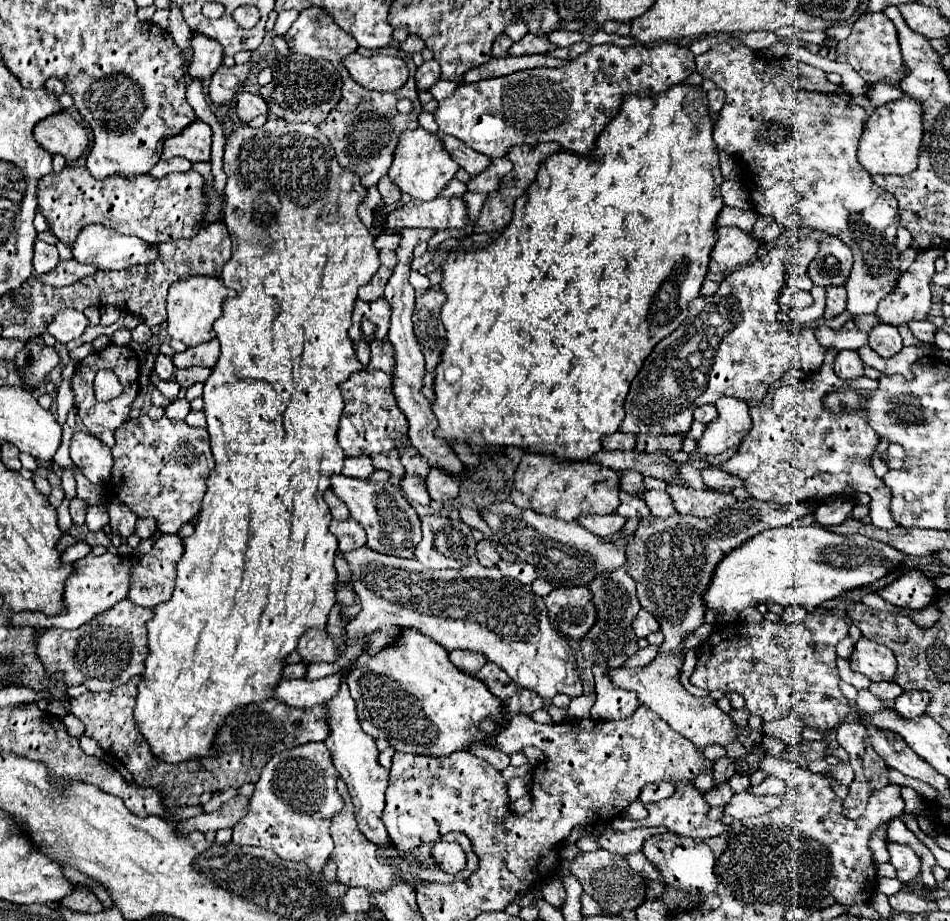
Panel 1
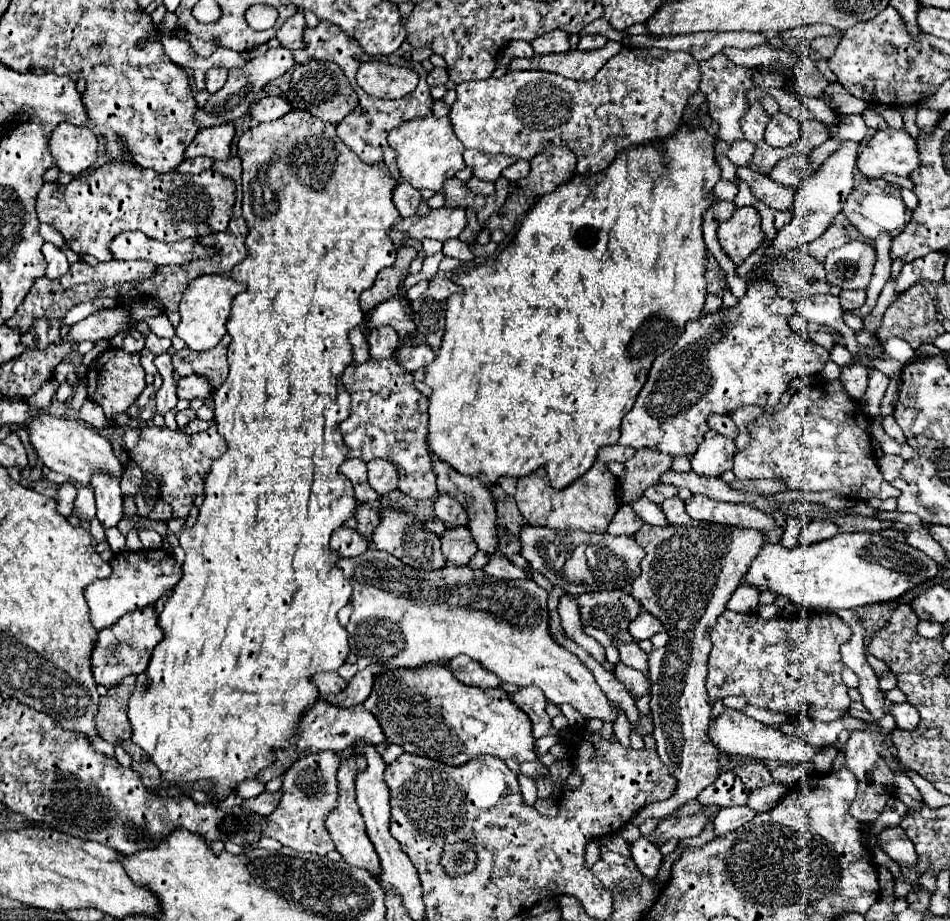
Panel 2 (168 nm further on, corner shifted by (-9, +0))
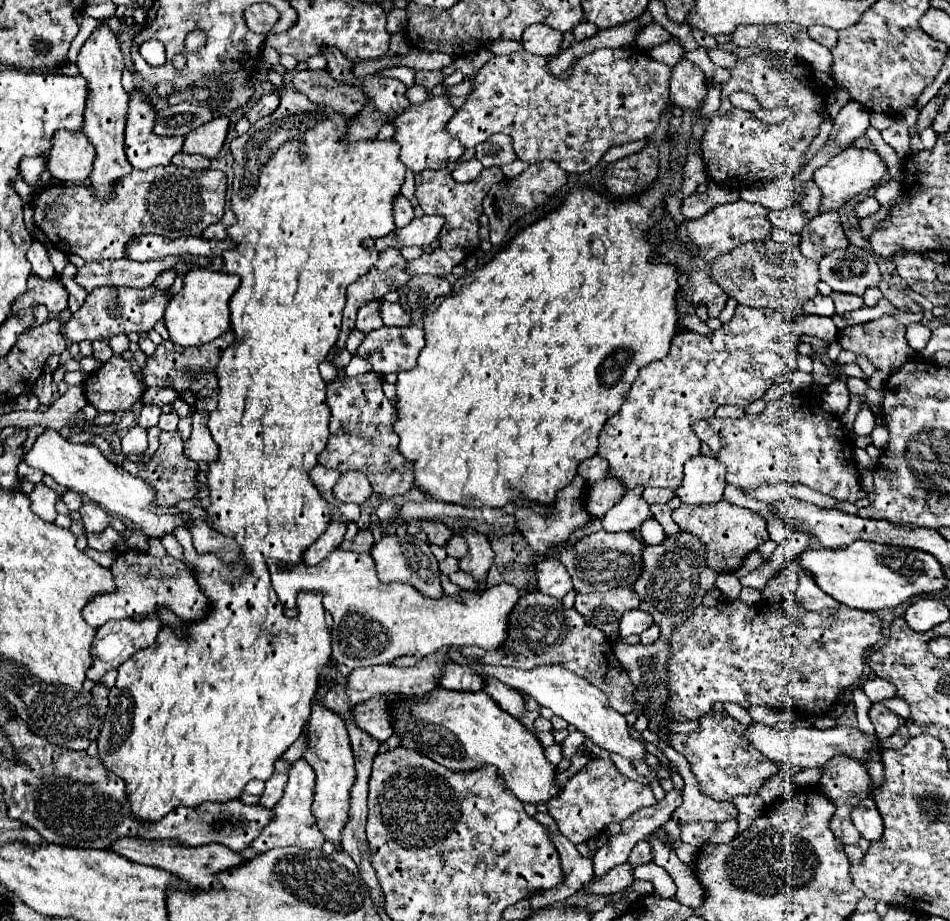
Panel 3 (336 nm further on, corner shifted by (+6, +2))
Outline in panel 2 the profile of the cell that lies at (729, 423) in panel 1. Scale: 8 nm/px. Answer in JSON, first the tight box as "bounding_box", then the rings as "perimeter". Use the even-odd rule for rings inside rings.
{"bounding_box":[691,436,735,476],"perimeter":[[[713,436],[699,444],[699,450],[695,452],[691,460],[691,468],[697,474],[705,476],[719,476],[725,470],[733,468],[733,456],[735,456],[735,440],[727,436]]]}

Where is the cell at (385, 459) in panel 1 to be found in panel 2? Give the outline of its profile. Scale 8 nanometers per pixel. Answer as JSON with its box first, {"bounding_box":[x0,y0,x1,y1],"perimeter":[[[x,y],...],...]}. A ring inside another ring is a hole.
{"bounding_box":[367,458,399,494],"perimeter":[[[375,458],[375,460],[367,462],[367,468],[369,468],[369,480],[367,482],[379,494],[387,494],[387,492],[397,488],[399,472],[397,472],[397,466],[393,462],[383,460],[383,458]]]}

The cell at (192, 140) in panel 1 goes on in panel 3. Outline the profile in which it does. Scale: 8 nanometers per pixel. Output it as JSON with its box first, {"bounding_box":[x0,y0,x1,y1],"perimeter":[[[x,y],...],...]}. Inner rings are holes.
{"bounding_box":[182,116,228,158],"perimeter":[[[216,116],[214,120],[210,120],[208,124],[192,130],[182,146],[184,154],[202,154],[206,158],[216,158],[218,152],[224,146],[226,134],[228,134],[228,116]]]}

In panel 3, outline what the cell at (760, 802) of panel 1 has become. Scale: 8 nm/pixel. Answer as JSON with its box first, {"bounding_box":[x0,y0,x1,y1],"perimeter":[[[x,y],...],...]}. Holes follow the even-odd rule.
{"bounding_box":[680,822,718,848],"perimeter":[[[686,822],[686,824],[680,824],[680,830],[682,830],[680,838],[682,838],[682,842],[700,848],[714,834],[716,826],[718,824],[714,824],[714,822]]]}

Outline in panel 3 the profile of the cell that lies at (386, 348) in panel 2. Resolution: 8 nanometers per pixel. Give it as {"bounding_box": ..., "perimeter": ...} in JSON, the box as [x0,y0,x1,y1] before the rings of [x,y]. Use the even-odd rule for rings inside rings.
{"bounding_box":[356,300,384,334],"perimeter":[[[374,300],[374,302],[364,304],[364,306],[358,310],[356,328],[366,334],[366,332],[370,332],[370,330],[376,330],[376,328],[384,326],[384,322],[382,322],[382,318],[380,318],[380,306],[382,306],[380,300]]]}

